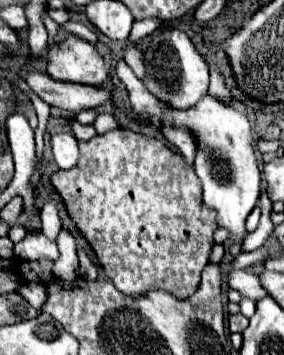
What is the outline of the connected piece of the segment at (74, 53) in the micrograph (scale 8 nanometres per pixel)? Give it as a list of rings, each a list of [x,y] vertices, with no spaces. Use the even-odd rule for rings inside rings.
[[[68,35],[64,41],[48,47],[46,73],[58,81],[84,85],[102,85],[108,79],[96,47],[76,35]]]

